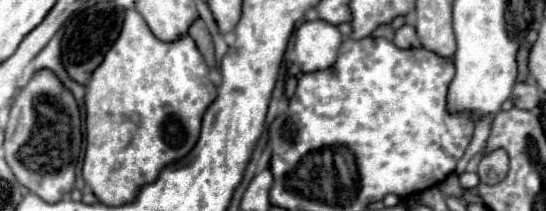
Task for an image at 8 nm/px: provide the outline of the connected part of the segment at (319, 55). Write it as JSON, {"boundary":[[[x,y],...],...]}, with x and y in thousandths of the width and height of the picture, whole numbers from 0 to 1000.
{"boundary":[[[560,100],[542,137],[542,299],[553,346],[590,336],[615,289],[626,166],[615,118],[597,100]]]}

